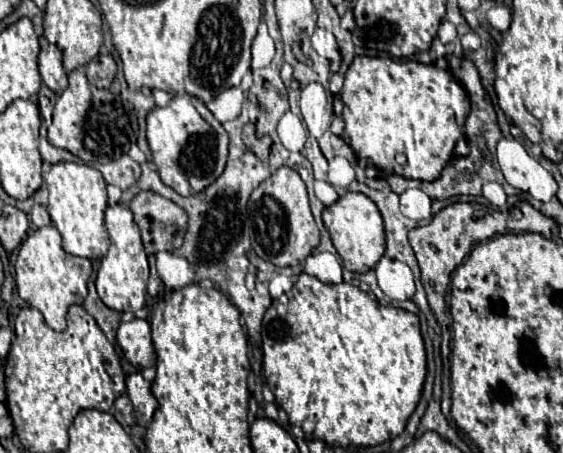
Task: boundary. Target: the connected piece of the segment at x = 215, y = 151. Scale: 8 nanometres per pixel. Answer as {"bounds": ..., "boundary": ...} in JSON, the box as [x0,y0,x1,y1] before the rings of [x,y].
{"bounds":[147,93,229,197],"boundary":[[[187,93],[175,95],[167,107],[163,107],[163,109],[155,107],[147,115],[147,143],[149,143],[149,149],[151,149],[151,155],[153,155],[153,161],[157,165],[157,173],[161,177],[161,181],[165,185],[169,185],[171,189],[175,189],[183,197],[197,195],[205,187],[209,187],[223,173],[225,163],[227,163],[229,137],[227,137],[225,129],[221,127],[221,123],[211,119],[211,115],[207,111],[205,111],[205,119],[203,119],[203,115],[193,105],[193,97]]]}

